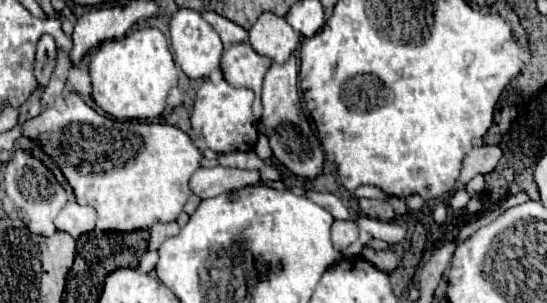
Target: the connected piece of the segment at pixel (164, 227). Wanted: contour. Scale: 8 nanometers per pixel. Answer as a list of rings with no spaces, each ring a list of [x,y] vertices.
[[[155,223],[151,229],[151,239],[149,239],[149,249],[159,249],[159,245],[167,239],[179,233],[179,225],[177,223]]]

